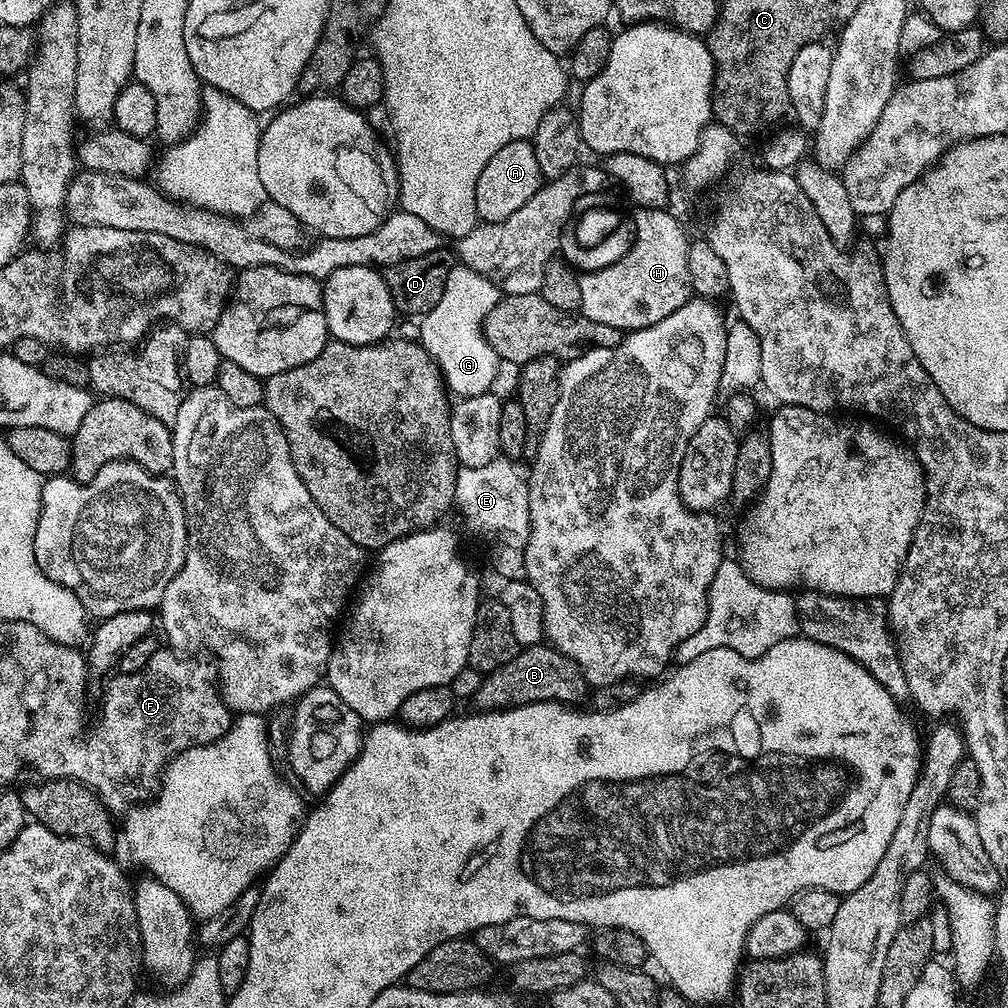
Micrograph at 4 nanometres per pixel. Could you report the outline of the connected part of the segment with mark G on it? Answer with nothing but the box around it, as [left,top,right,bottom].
[419,264,502,398]

